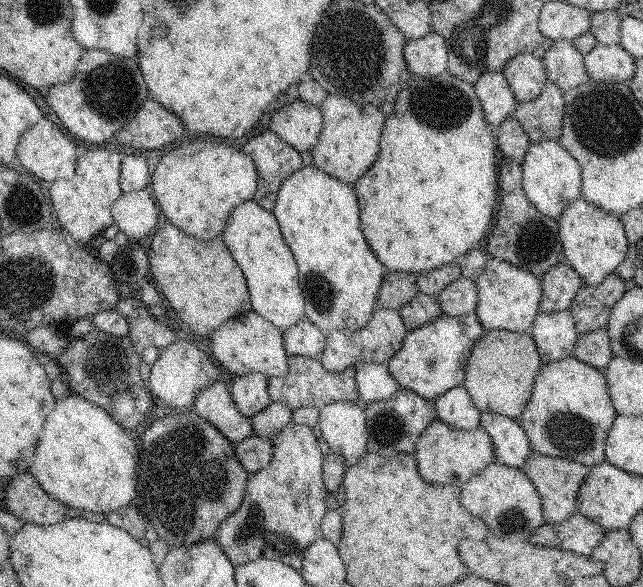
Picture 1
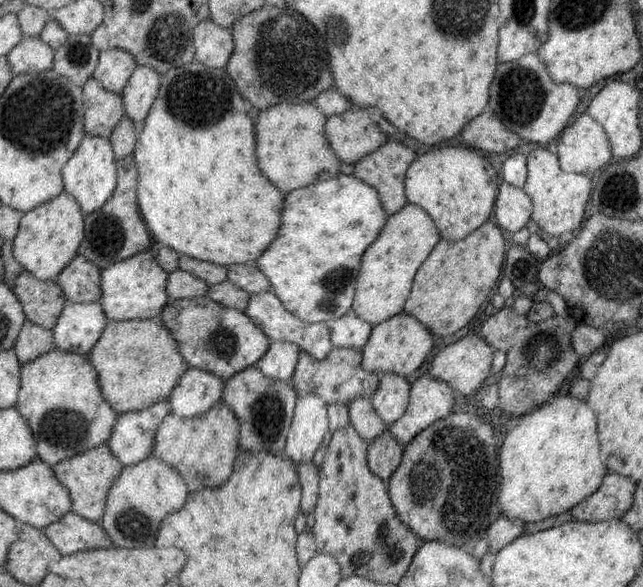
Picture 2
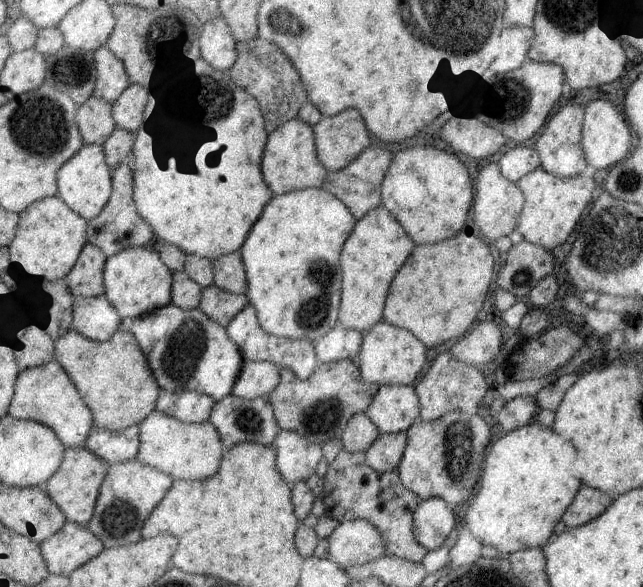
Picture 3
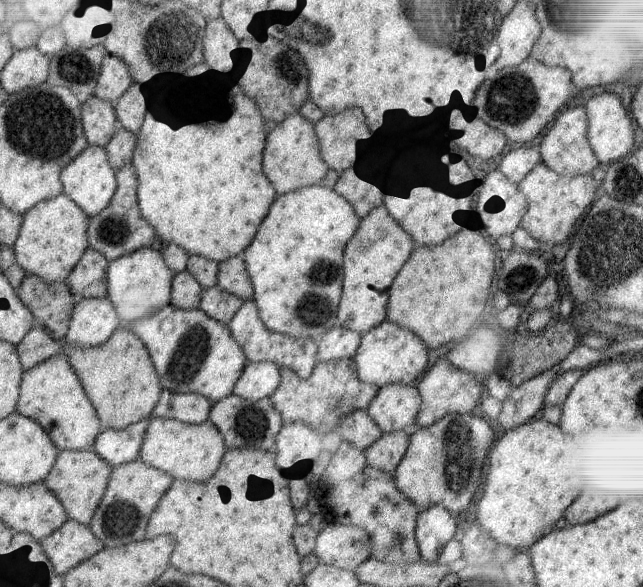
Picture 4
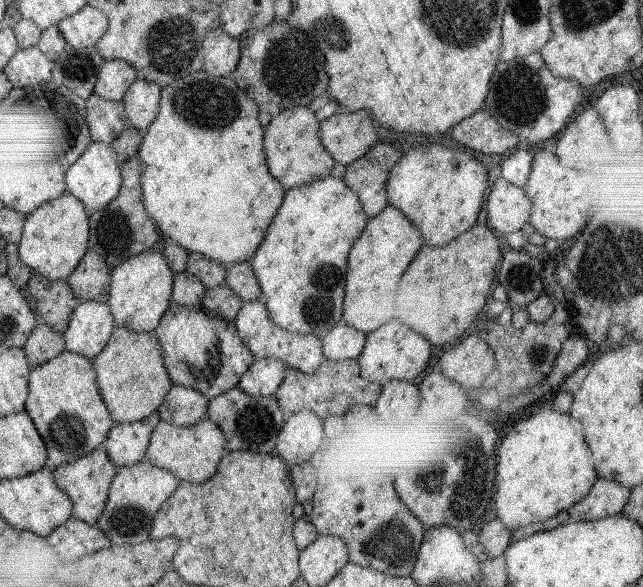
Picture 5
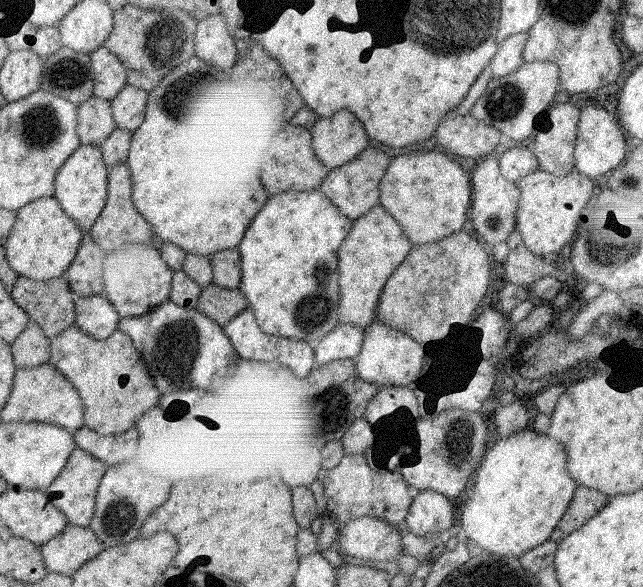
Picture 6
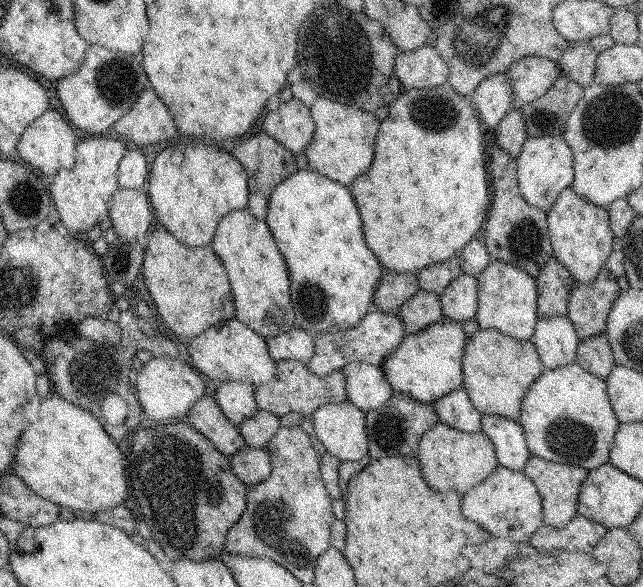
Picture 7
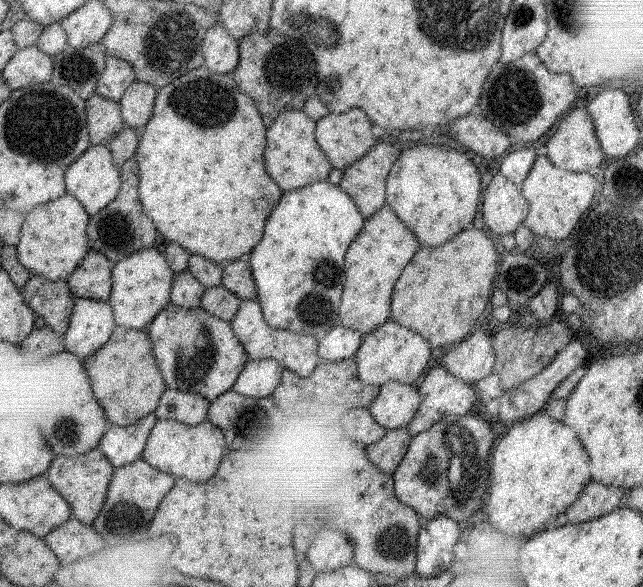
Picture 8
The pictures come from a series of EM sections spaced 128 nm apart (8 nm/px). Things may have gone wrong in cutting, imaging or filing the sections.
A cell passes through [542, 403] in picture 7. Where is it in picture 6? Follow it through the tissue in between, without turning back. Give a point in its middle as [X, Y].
[38, 394]

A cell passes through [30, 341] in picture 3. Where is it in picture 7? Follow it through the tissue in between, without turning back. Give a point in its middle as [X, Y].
[595, 355]

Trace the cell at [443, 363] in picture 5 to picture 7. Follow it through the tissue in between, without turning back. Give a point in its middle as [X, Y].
[167, 387]

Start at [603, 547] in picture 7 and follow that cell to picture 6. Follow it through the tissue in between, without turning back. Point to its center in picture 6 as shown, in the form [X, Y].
[16, 558]

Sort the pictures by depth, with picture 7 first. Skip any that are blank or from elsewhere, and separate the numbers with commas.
7, 1, 2, 5, 8, 4, 3, 6

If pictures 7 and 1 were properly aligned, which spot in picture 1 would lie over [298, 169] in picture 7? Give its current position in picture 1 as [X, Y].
[303, 165]

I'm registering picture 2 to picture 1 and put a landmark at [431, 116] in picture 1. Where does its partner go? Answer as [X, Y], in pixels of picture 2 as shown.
[204, 112]

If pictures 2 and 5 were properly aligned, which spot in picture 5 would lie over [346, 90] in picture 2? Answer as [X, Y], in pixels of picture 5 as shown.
[345, 92]

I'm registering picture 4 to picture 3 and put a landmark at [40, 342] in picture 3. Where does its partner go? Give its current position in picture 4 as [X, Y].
[40, 342]

